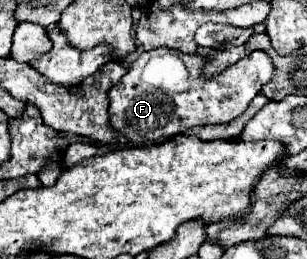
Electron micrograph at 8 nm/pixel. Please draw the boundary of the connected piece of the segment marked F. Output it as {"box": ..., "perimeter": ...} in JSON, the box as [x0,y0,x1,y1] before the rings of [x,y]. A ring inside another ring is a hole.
{"box":[108,48,274,146],"perimeter":[[[170,48],[142,52],[122,80],[108,92],[108,114],[114,132],[126,136],[134,146],[148,146],[170,140],[194,126],[232,122],[246,112],[252,98],[274,76],[274,66],[264,50],[254,50],[214,78],[206,78],[204,66],[206,58],[198,54],[190,56]]]}

